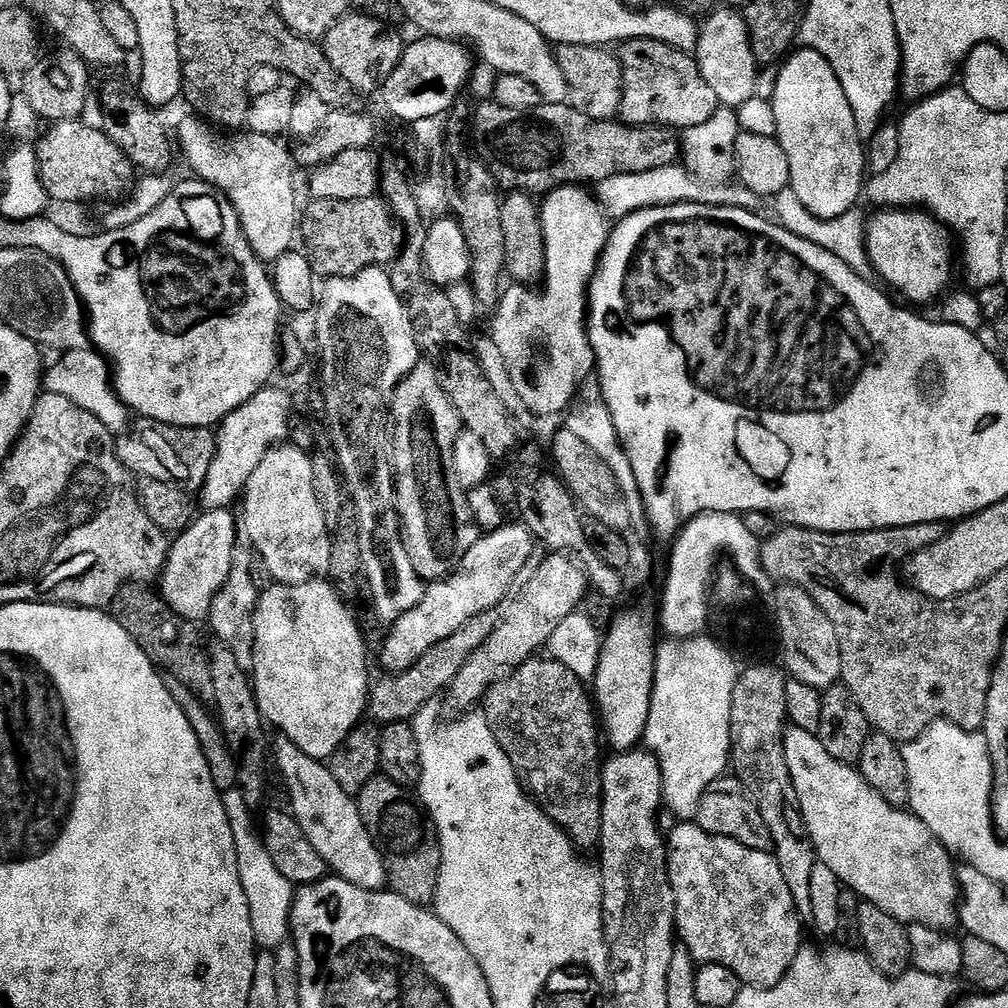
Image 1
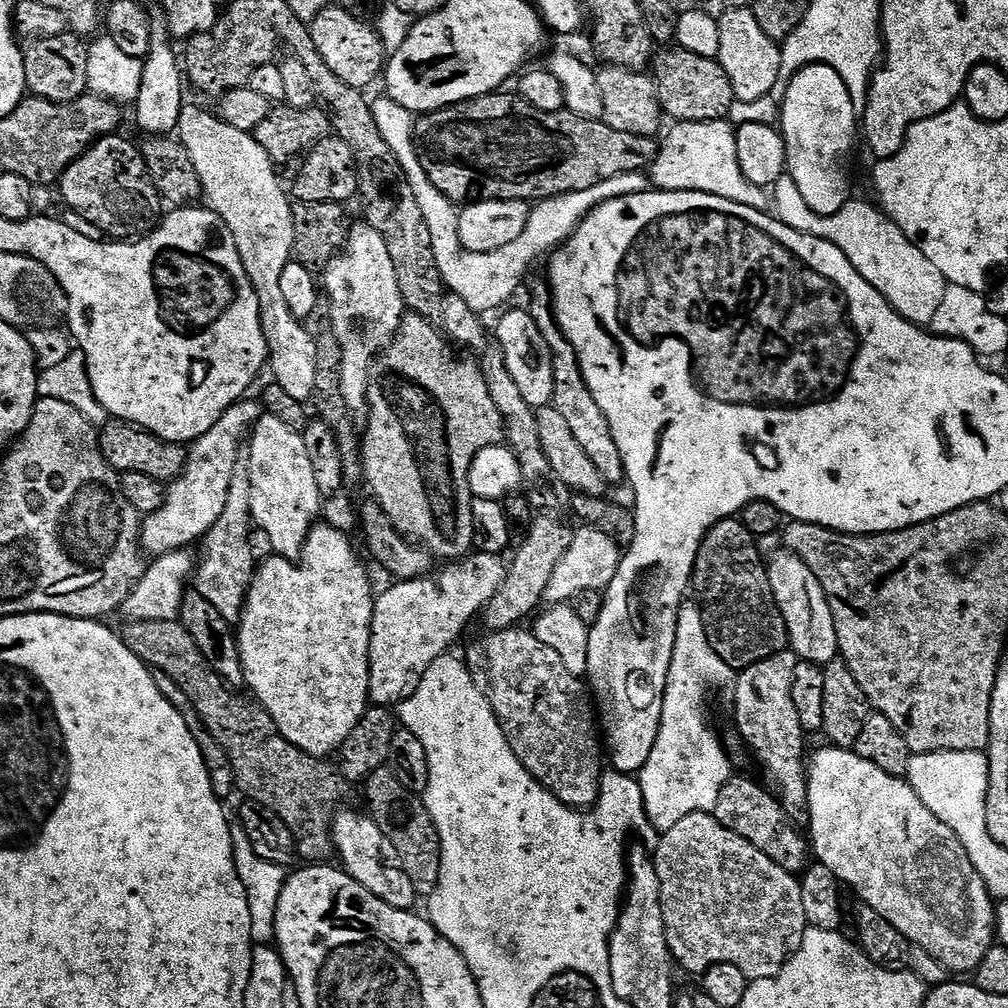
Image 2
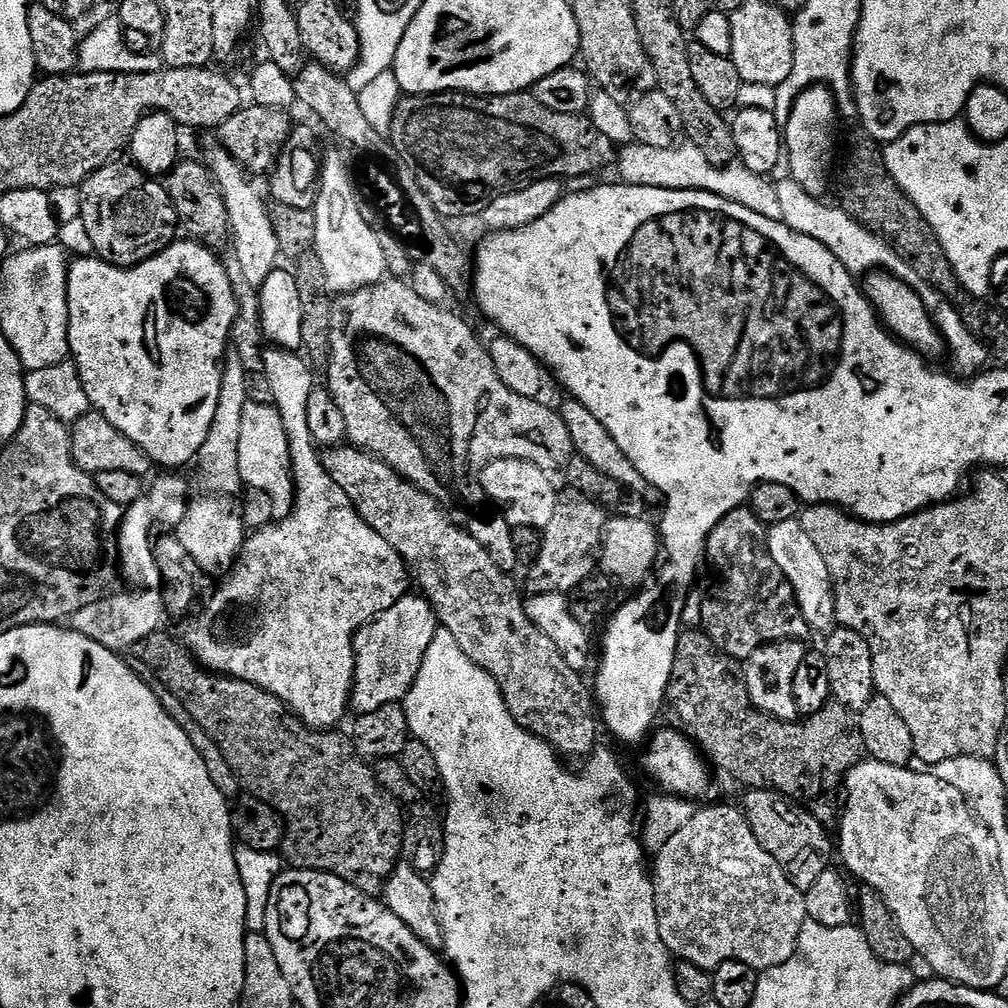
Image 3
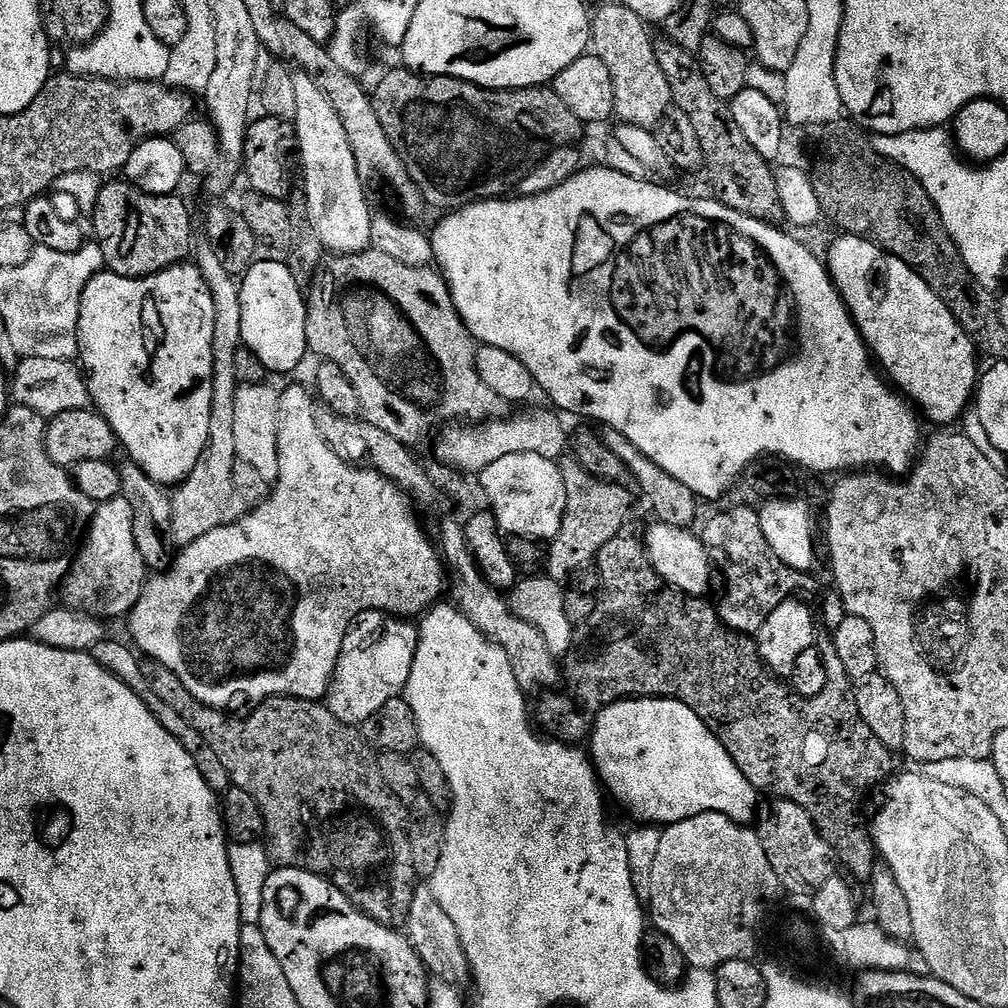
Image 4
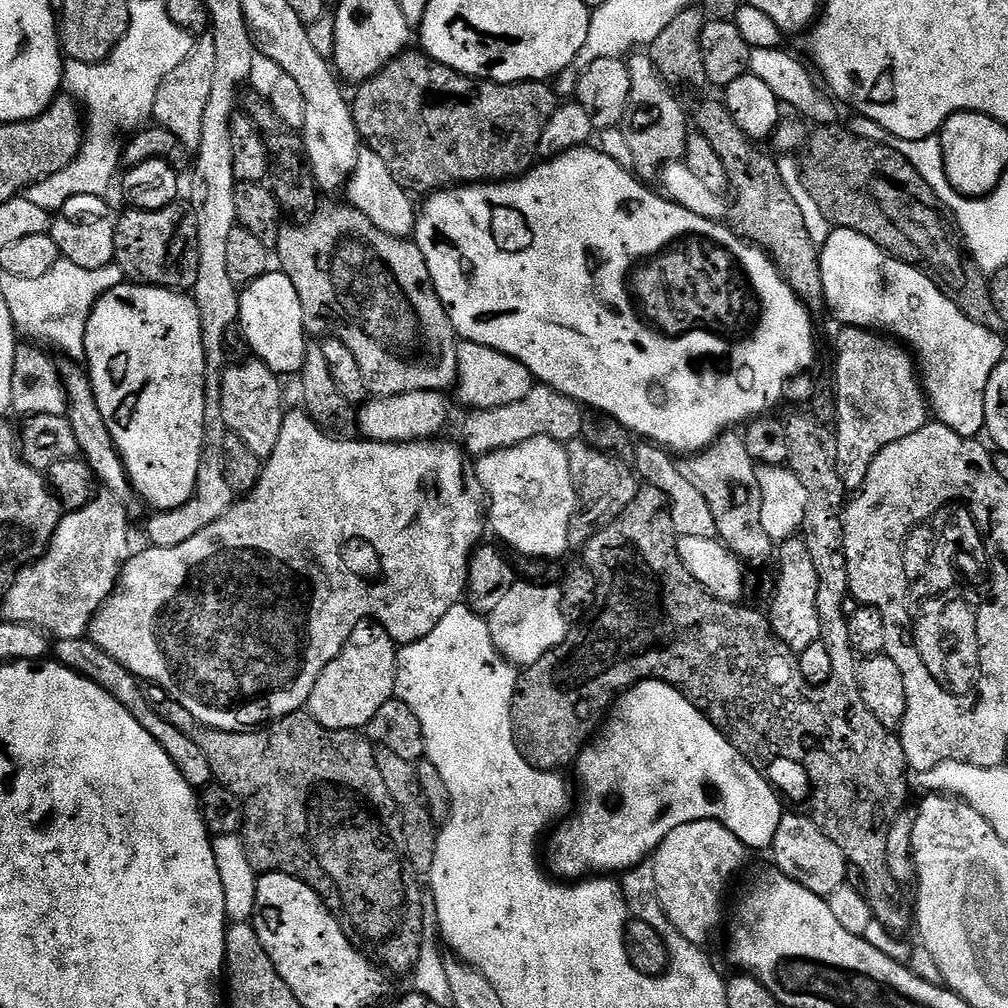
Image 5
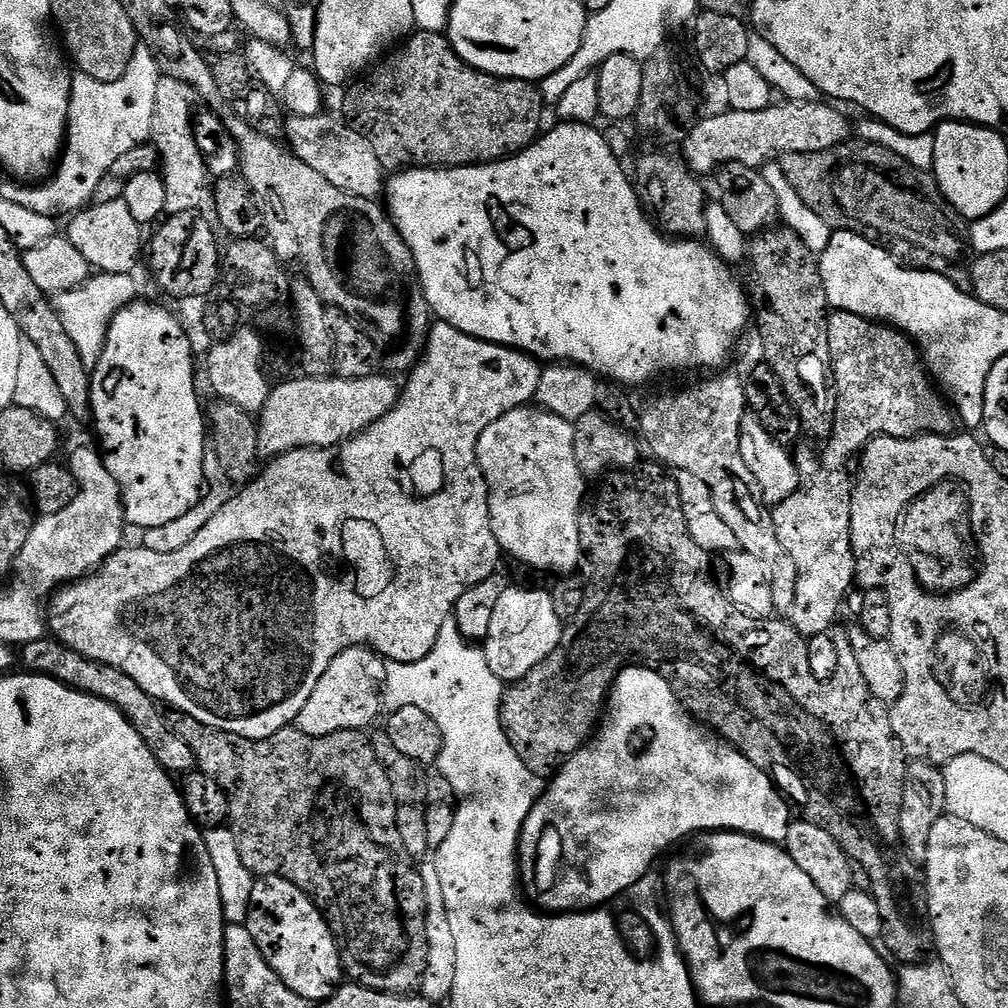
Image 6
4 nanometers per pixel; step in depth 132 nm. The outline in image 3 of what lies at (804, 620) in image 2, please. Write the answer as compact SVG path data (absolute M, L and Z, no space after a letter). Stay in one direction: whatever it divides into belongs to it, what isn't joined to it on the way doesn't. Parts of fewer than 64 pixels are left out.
M799 519L790 522L778 522L768 528L768 549L778 562L780 569L786 574L790 586L796 595L796 607L800 609L800 616L807 622L813 633L828 634L837 627L836 593L830 574L830 566L826 566L826 558L818 546L814 546L810 534L802 530Z

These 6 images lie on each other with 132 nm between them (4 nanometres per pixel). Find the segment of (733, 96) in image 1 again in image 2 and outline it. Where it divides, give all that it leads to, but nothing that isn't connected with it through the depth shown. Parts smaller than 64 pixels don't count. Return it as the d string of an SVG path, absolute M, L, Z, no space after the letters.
M729 8L721 13L718 16L718 38L721 42L718 59L722 70L726 70L726 78L730 78L734 86L736 99L755 102L758 98L773 95L780 84L781 45L771 40L762 30L762 26L758 26L758 18L750 8Z

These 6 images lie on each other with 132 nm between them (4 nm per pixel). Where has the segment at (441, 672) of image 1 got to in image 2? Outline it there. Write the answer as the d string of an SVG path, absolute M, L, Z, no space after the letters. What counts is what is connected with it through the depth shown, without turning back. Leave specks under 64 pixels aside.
M540 516L528 528L524 541L516 553L513 551L508 564L508 573L494 598L482 613L484 628L489 632L501 632L506 628L514 628L525 623L524 619L541 607L546 586L550 586L550 578L554 568L568 550L572 542L573 529L567 528L560 520L551 520L548 516Z

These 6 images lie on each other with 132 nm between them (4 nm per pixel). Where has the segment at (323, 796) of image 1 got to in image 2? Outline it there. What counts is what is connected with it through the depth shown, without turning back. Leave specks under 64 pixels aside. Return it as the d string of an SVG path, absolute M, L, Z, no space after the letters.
M337 811L332 821L332 847L338 860L340 856L343 871L382 902L395 908L411 909L412 903L418 900L414 882L410 882L410 878L406 878L406 874L394 863L396 851L390 838L386 838L371 815L361 812Z

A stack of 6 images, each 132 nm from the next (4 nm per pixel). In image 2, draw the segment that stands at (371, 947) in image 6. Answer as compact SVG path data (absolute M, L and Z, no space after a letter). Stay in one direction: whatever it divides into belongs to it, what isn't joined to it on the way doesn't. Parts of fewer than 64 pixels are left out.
M179 619L134 620L123 626L125 628L124 632L122 631L122 639L127 648L139 660L144 661L149 668L166 674L166 678L174 678L178 690L182 690L182 694L186 694L186 698L190 698L190 702L194 706L198 718L202 718L206 730L210 730L210 734L218 742L218 746L222 746L222 750L226 750L232 763L239 795L242 794L241 797L274 810L274 814L278 814L278 818L282 818L282 822L286 822L286 826L290 826L290 834L294 834L296 839L296 851L301 857L305 856L308 859L305 861L331 861L334 856L332 821L334 809L337 807L335 804L343 798L344 787L346 787L346 781L340 775L337 765L319 756L306 754L302 750L298 750L298 746L294 746L286 738L282 738L274 718L270 718L267 710L255 699L229 688L228 683L210 666L210 662L206 662L206 658L202 658L202 650L198 650L198 646L194 646L194 638L190 638L190 634L186 634Z

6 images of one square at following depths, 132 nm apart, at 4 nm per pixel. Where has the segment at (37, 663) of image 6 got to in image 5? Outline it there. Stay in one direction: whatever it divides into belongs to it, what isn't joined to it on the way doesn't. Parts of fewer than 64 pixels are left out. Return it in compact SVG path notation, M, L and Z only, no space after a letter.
M79 636L78 638L56 640L54 659L59 664L65 664L67 668L74 670L79 676L85 676L90 682L102 686L102 690L106 690L115 700L122 702L122 706L126 706L126 710L130 710L130 714L134 714L134 718L138 718L138 722L142 722L146 734L150 734L154 738L154 742L158 742L158 746L162 746L162 750L166 750L166 754L170 754L170 758L178 766L178 770L186 778L186 782L190 782L192 788L203 790L213 783L210 758L206 758L206 754L202 754L202 746L197 746L191 738L186 738L186 734L182 734L182 730L178 730L178 726L174 726L170 722L166 722L166 718L162 718L160 708L148 701L148 696L144 693L145 685L137 680L134 673L126 670L126 666L122 666L122 662L118 662L118 658L110 658L110 654L106 654L106 650L102 650L102 646L95 644L91 638Z

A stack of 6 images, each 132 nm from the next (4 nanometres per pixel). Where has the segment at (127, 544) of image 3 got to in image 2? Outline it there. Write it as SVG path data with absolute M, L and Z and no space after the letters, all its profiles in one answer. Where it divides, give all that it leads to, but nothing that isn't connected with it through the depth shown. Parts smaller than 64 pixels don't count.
M252 398L239 400L238 403L230 405L224 411L222 418L218 418L218 422L214 422L214 426L210 426L210 430L206 430L206 434L202 434L202 438L194 441L188 452L184 473L167 485L162 506L154 514L143 517L140 526L140 542L149 557L165 556L167 552L187 549L192 546L188 544L194 543L195 540L196 543L203 541L206 533L214 526L214 522L218 522L218 518L222 518L222 510L226 510L230 478L234 474L234 466L238 462L236 447L240 443L242 443L241 445L245 443L250 429L261 415L262 409L252 401Z

